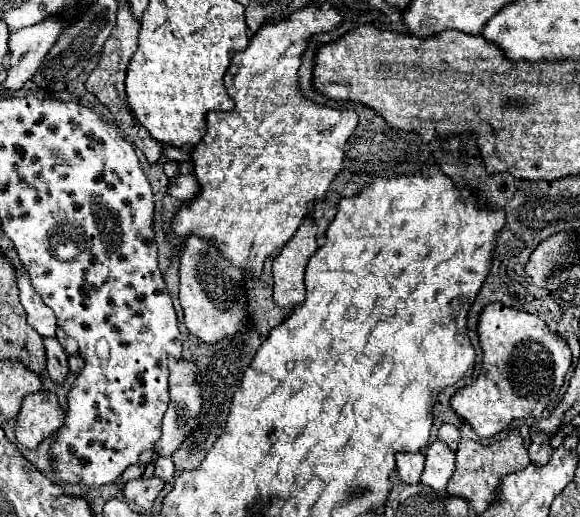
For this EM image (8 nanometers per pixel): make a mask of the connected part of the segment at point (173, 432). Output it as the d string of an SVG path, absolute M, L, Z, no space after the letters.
M169 360L169 384L171 384L171 402L161 422L161 440L155 444L159 456L171 456L183 438L197 426L199 410L201 410L201 396L199 396L199 382L197 382L197 368L193 362L185 360Z

